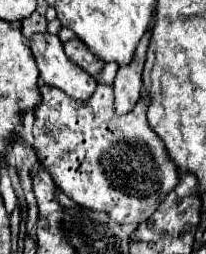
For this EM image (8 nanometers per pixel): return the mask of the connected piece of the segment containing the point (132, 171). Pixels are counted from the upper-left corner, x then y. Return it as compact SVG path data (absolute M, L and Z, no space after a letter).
M48 85L40 87L40 95L42 103L34 109L34 149L38 153L38 159L54 177L56 185L78 205L94 211L104 211L116 223L138 225L140 221L146 221L158 209L162 199L178 185L178 169L168 159L164 143L154 135L146 121L148 103L144 101L144 97L140 97L132 113L116 117L110 85L98 85L92 99L84 103L76 103L74 99L68 99L68 95L64 95L62 91L56 91L56 87Z

